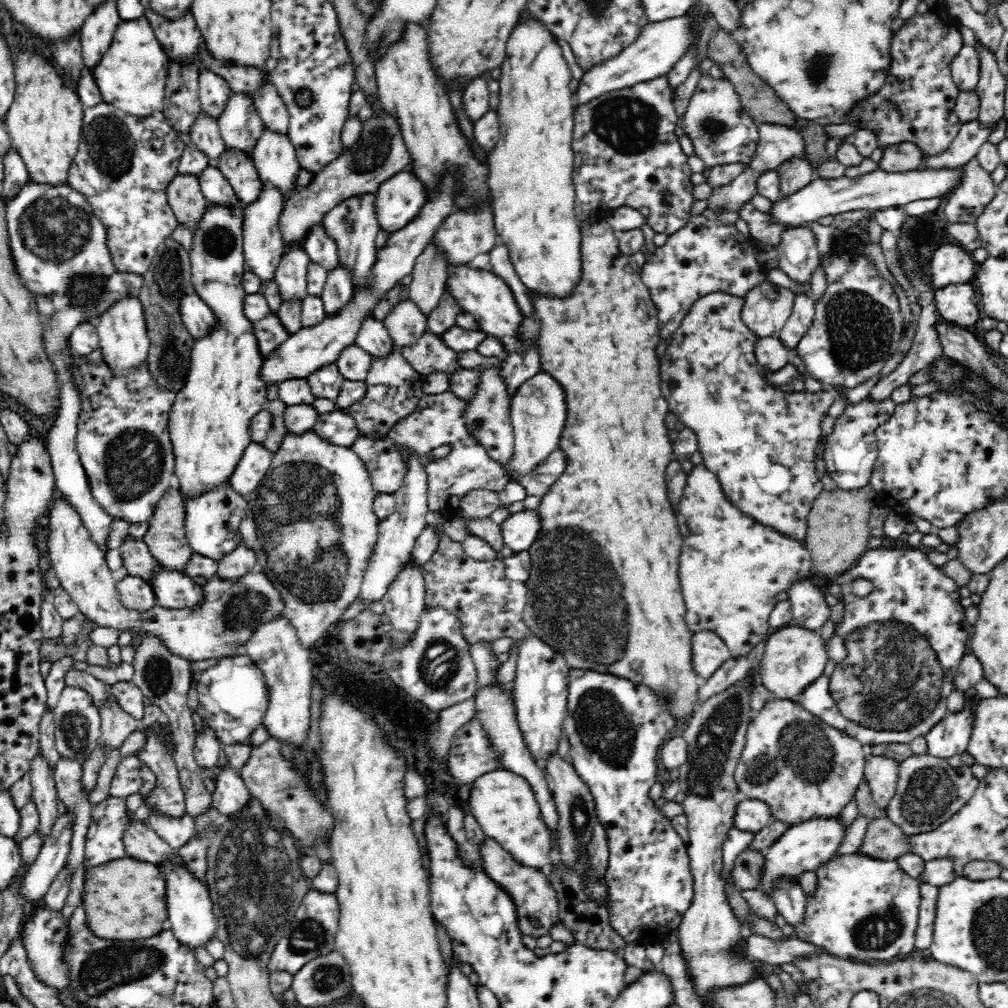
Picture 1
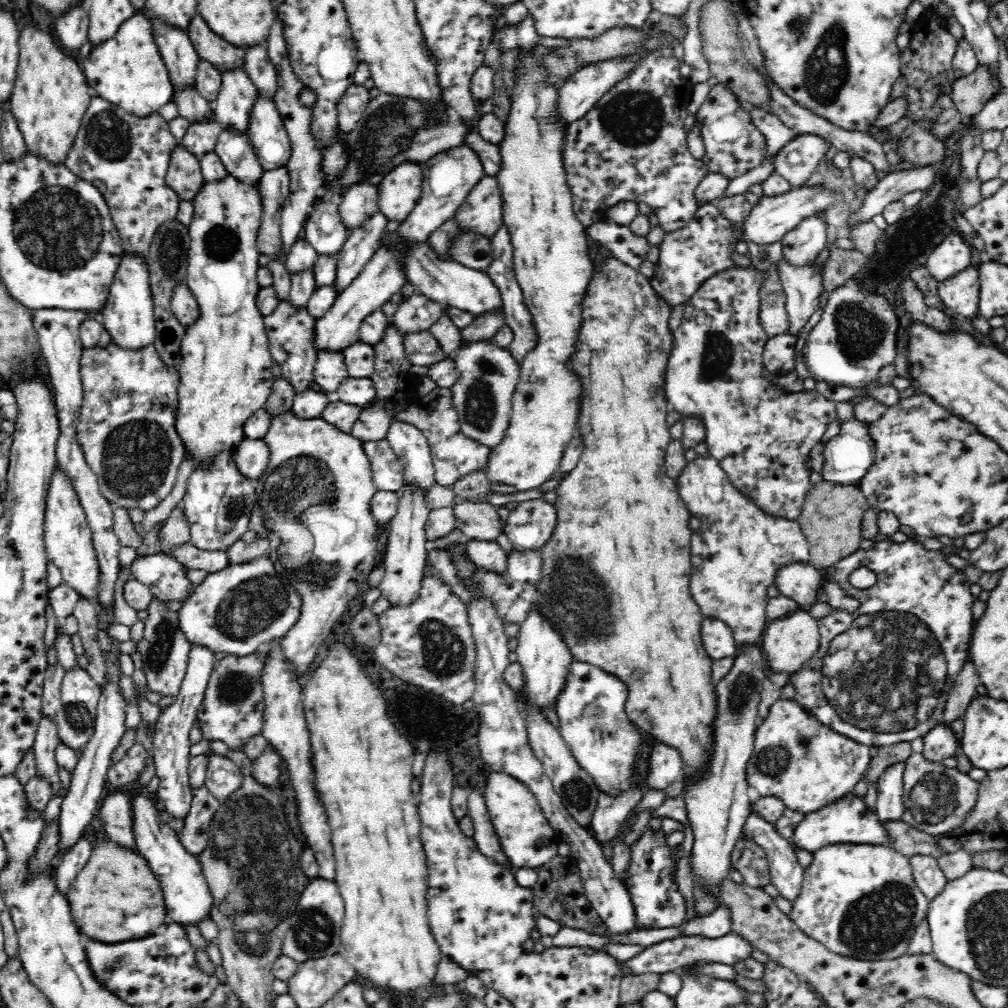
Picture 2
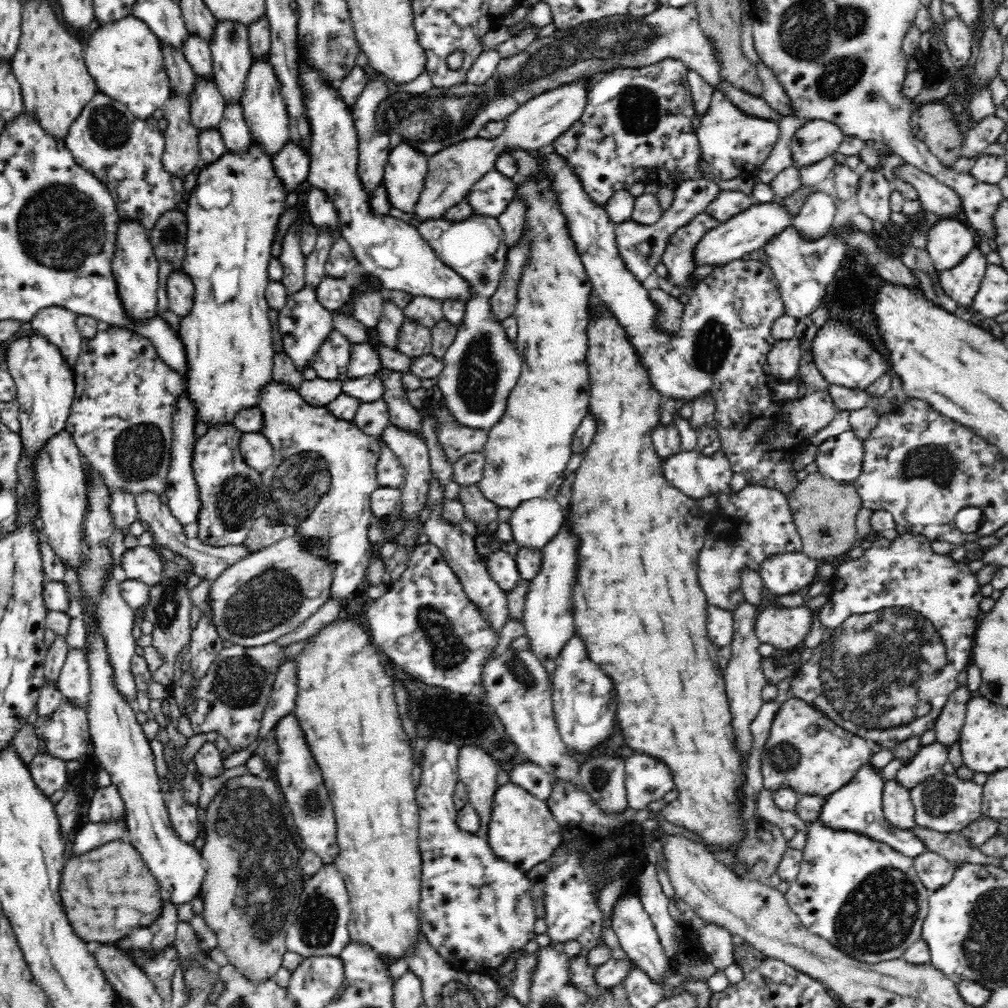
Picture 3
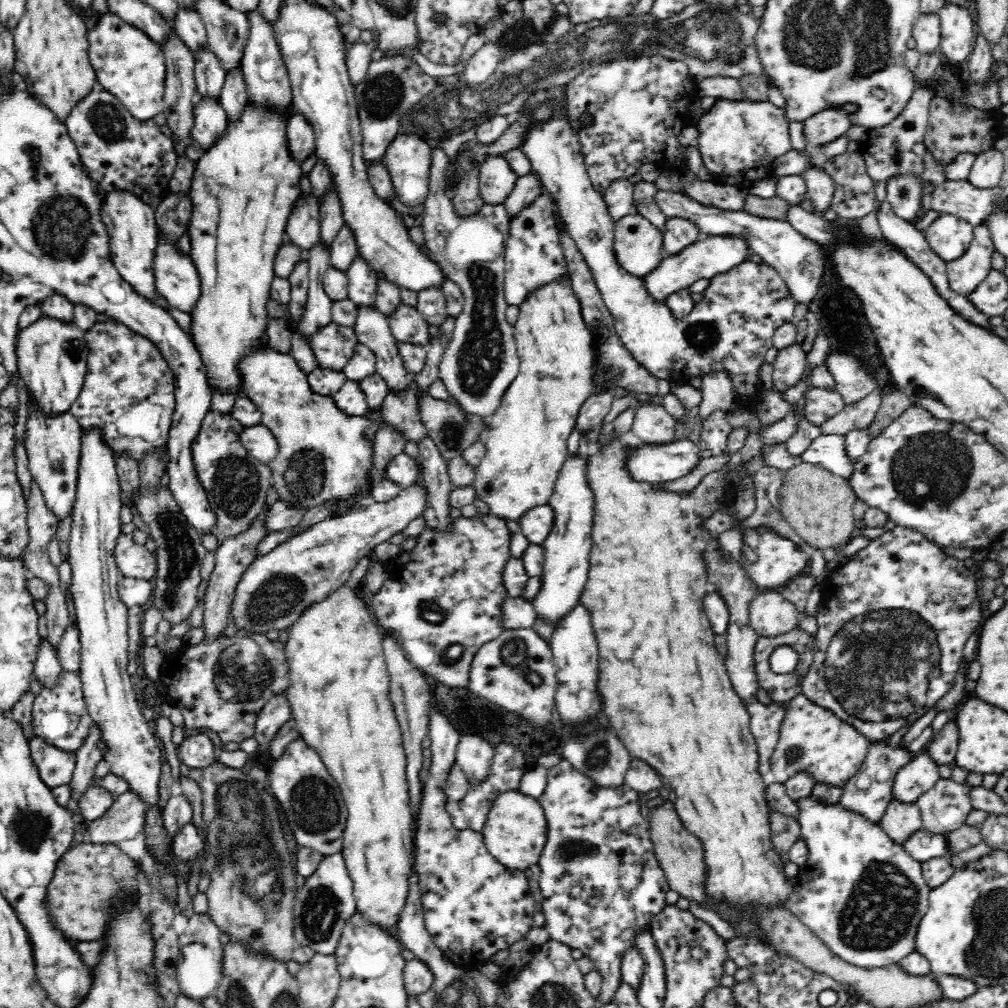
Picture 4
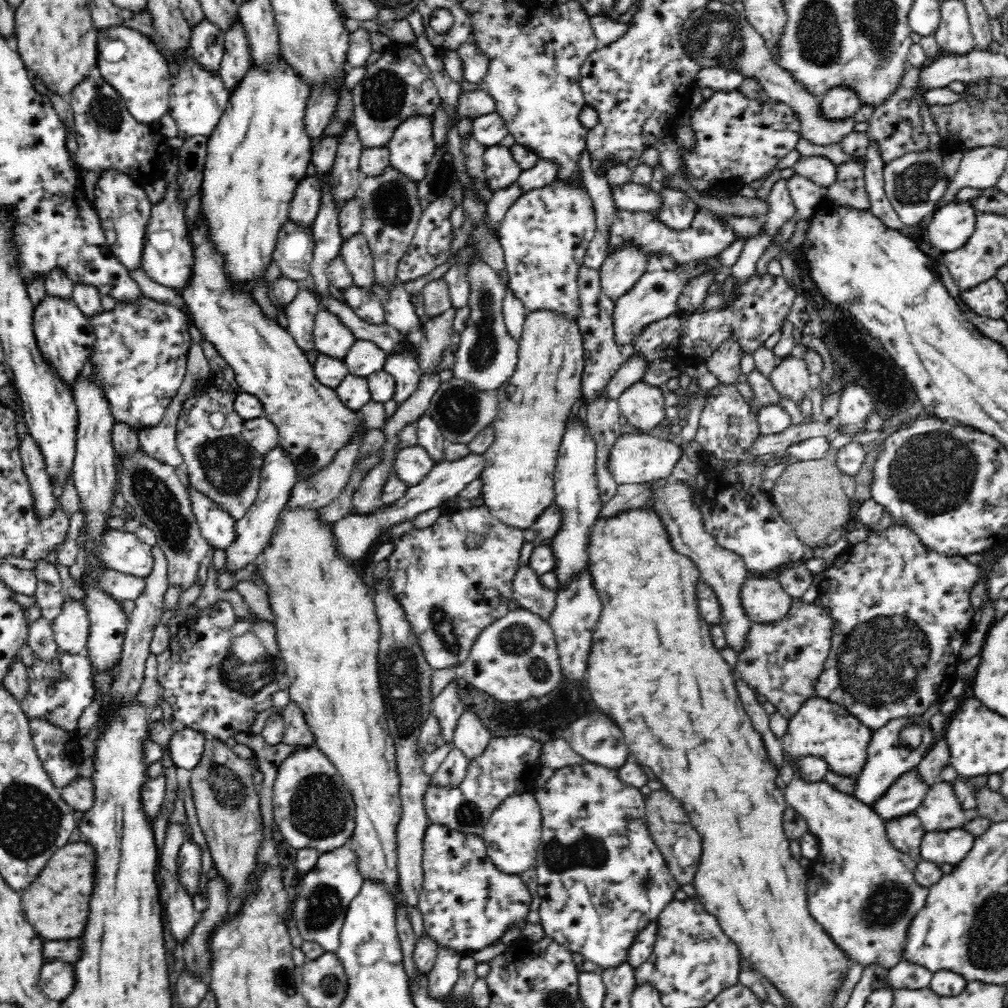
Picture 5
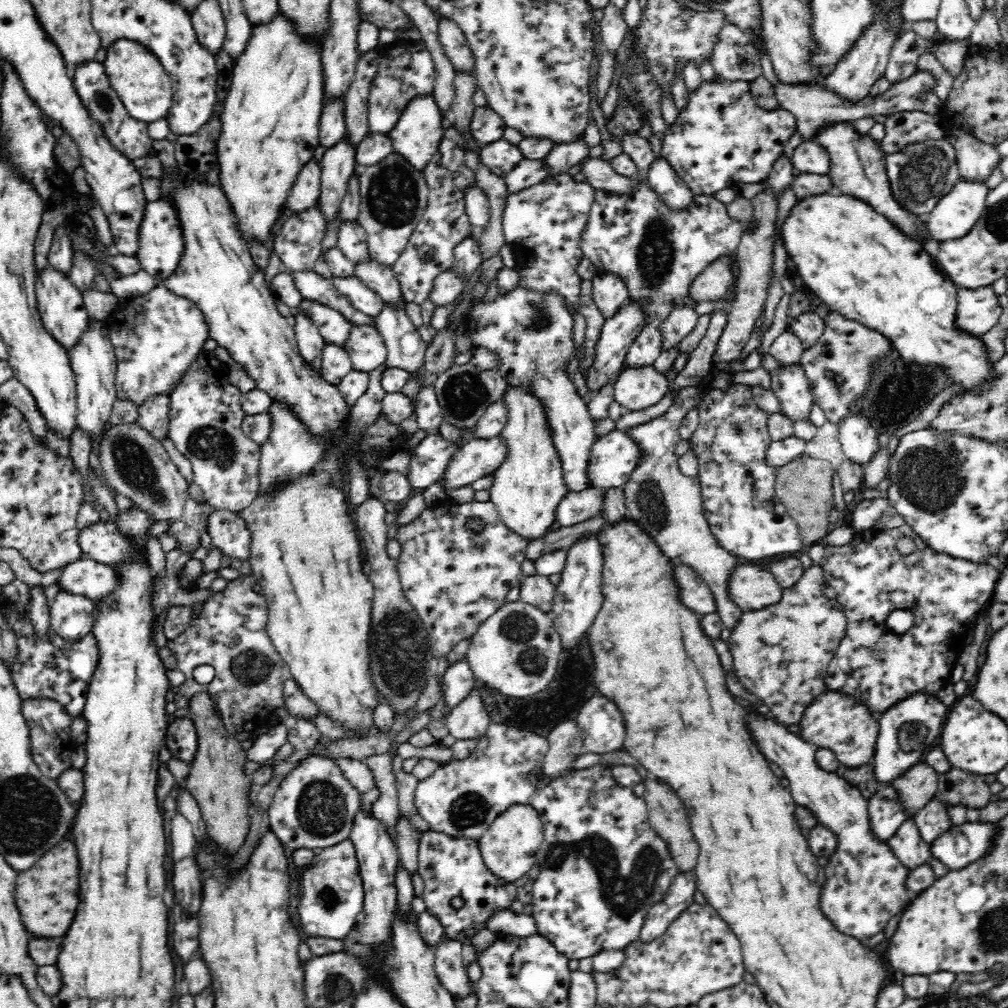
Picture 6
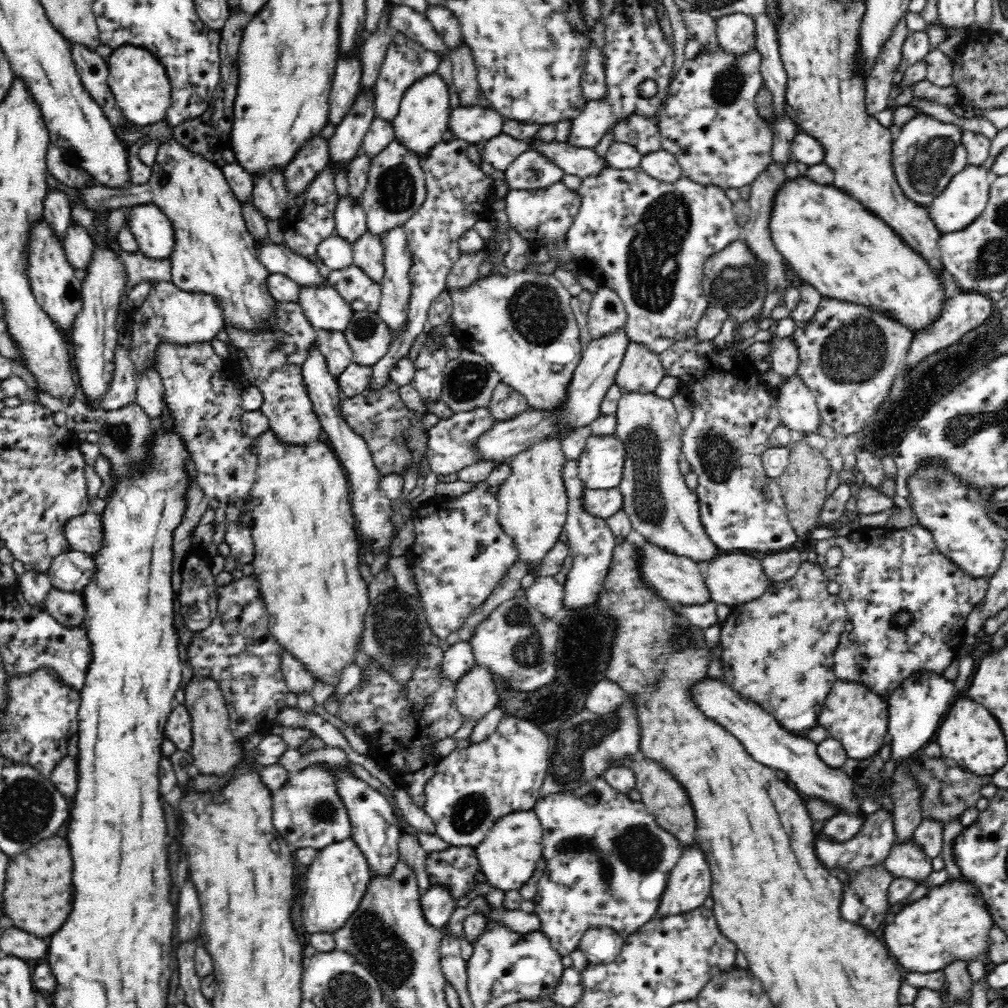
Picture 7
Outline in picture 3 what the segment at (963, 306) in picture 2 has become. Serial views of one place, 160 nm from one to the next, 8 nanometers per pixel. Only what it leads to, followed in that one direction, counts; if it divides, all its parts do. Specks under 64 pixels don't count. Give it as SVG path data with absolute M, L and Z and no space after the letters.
M974 247L968 256L954 268L939 272L940 283L946 295L957 304L972 307L988 266L985 255Z

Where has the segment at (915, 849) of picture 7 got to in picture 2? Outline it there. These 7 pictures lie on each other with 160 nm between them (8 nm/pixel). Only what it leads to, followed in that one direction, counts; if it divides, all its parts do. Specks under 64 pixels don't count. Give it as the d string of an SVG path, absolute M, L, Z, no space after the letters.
M904 763L894 764L879 776L876 782L876 817L882 820L899 820L906 808L902 802Z

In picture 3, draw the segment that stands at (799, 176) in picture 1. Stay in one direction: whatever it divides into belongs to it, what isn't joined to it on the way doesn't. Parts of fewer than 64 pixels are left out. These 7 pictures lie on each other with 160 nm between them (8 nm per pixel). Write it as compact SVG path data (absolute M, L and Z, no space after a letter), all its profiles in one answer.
M811 120L796 130L790 143L792 168L802 172L804 168L833 157L845 140L838 125L825 120Z

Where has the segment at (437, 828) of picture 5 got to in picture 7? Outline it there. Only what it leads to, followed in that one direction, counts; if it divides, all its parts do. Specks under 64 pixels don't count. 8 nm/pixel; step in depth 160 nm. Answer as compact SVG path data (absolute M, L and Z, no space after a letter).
M450 845L443 850L434 850L429 852L426 856L425 871L428 875L429 885L440 885L440 887L446 887L452 897L455 899L455 907L458 908L457 901L464 896L467 896L469 892L472 892L483 880L480 874L480 865L475 855L474 845Z

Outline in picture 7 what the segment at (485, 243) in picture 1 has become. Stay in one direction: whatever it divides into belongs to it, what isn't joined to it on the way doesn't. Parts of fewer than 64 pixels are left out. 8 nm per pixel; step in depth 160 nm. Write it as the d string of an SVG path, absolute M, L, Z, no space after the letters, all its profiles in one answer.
M506 134L488 140L482 152L483 161L491 164L497 171L506 171L510 163L515 162L524 152L530 149L526 141L515 140Z

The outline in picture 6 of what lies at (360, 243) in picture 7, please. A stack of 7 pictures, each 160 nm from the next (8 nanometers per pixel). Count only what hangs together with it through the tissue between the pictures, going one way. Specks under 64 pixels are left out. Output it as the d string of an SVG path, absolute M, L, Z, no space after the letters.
M368 258L363 263L355 265L355 276L384 301L384 304L394 309L404 309L406 300L402 295L402 288L396 279L393 269L380 265Z

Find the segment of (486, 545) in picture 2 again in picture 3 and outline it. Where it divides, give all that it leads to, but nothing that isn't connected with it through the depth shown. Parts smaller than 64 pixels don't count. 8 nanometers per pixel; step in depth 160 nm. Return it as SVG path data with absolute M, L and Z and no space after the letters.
M496 548L496 550L486 552L483 561L491 577L502 590L512 590L514 584L519 581L520 575L516 561L502 549Z

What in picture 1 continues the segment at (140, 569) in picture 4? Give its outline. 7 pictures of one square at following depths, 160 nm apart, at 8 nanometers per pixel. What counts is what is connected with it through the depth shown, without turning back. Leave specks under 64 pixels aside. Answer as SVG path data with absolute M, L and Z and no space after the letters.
M159 564L156 569L157 573L151 582L156 604L174 610L201 607L203 587L194 583L186 573L168 571Z

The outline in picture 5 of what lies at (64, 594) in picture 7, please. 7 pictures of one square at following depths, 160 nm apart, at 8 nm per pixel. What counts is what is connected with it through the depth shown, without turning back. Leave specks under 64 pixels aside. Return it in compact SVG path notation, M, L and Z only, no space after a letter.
M66 600L53 622L53 634L60 652L66 652L71 656L85 652L89 619L80 601Z

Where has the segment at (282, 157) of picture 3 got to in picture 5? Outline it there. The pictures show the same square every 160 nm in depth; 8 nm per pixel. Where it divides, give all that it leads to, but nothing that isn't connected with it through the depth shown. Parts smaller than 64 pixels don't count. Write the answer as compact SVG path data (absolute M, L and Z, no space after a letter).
M314 87L304 110L304 131L311 141L316 140L324 128L330 123L330 118L336 110L338 97L328 87Z

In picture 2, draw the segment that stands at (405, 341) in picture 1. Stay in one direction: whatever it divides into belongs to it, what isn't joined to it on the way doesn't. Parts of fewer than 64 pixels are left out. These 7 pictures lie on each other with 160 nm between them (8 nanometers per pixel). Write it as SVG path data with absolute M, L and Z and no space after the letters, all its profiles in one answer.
M416 293L399 304L390 324L394 325L402 336L428 331L442 316L443 307L427 296Z

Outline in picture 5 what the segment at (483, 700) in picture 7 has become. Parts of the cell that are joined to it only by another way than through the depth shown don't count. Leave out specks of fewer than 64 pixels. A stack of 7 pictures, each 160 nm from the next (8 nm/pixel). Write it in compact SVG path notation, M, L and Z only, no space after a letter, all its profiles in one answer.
M464 711L454 731L452 746L460 749L466 759L472 762L484 754L483 750L490 739L490 731L482 725L482 721L478 721L474 713Z

